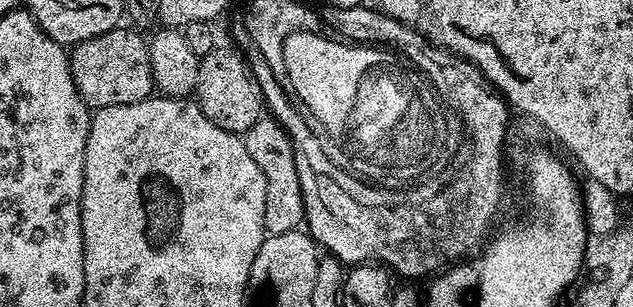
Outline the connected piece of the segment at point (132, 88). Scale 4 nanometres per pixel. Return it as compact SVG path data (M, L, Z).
M123 30L101 33L89 41L76 43L70 52L73 81L77 85L77 93L87 102L88 108L98 109L109 105L136 103L142 99L152 98L156 90L155 78L151 72L148 40L142 39L139 36L142 34L138 30Z

